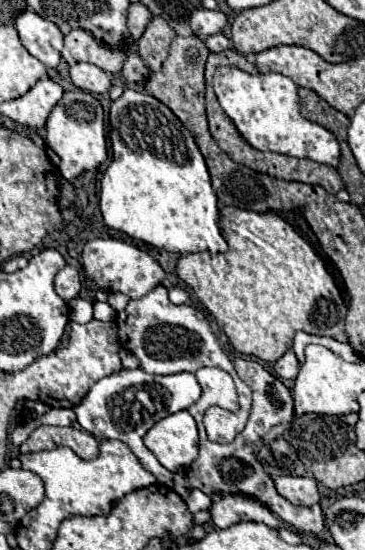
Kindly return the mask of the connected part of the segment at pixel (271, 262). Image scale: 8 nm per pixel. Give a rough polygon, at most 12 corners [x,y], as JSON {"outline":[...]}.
{"outline":[[227,206],[225,254],[179,278],[265,362],[297,330],[347,342],[324,261],[283,218]]}

